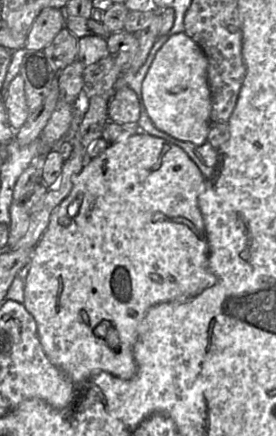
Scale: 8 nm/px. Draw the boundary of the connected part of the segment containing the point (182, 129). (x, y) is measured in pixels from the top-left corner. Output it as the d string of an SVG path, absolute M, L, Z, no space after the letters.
M186 33L171 36L156 53L142 83L142 99L154 126L175 139L202 145L207 142L211 115L208 61Z

